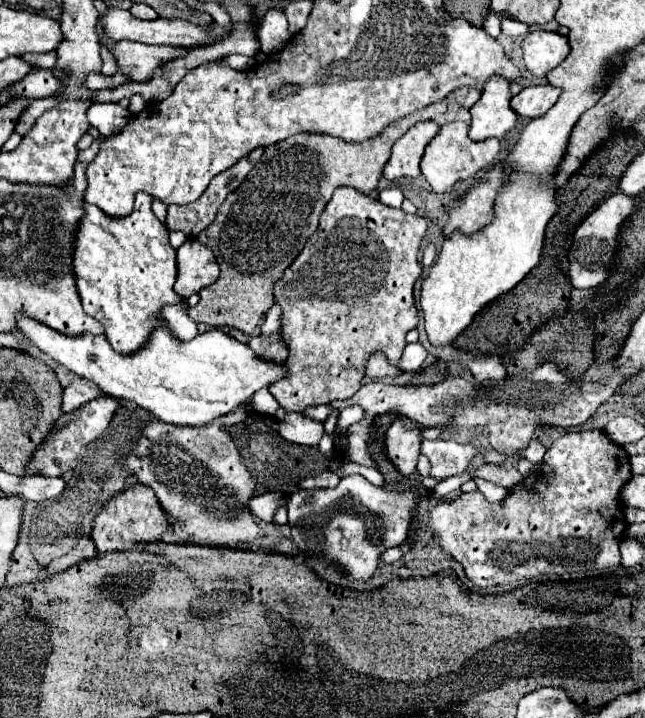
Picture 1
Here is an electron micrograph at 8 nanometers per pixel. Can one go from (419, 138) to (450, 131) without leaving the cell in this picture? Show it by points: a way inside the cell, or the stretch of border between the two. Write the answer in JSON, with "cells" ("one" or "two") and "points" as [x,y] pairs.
{"cells":"two","points":[[422,175],[420,163],[422,162],[423,154],[425,153],[427,144],[429,144],[429,142],[435,137],[435,134],[438,134],[440,122]]}

